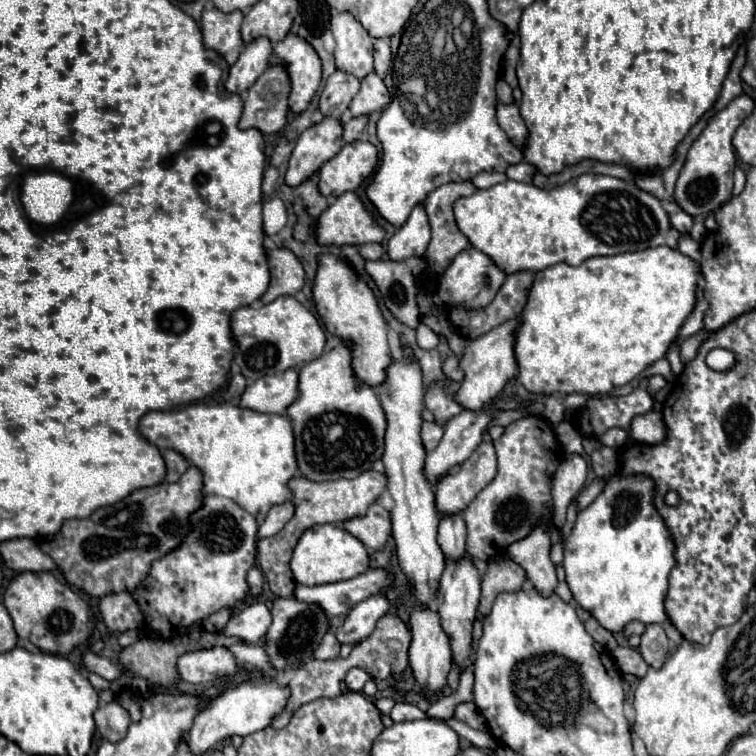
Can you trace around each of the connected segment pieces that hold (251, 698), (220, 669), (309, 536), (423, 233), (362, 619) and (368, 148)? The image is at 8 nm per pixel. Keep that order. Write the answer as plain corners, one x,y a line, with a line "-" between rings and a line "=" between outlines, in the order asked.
264,679
258,683
242,683
234,689
226,689
222,691
222,695
218,695
218,699
212,699
208,707
204,707
196,719
194,725
186,737
186,745
194,755
204,755
206,751
214,749
216,743
240,735
246,737
254,731
260,731
264,727
270,725
270,719
274,715
278,715
282,711
282,707
286,705
290,691
286,685
278,685
272,679
=
212,647
180,655
176,669
178,677
186,683
208,685
216,679
234,675
238,665
226,647
=
316,525
306,529
300,537
290,559
290,569
294,573
296,583
300,585
336,583
364,573
368,569
368,551
354,535
350,535
340,525
=
416,205
408,221
388,241
388,259
404,261
408,257
422,257
430,243
428,217
422,205
=
372,595
366,601
354,605
346,615
342,627
336,629
340,643
356,645
364,641
376,627
376,621
388,611
388,599
384,595
=
346,143
342,151
318,171
320,193
324,197
338,197
346,191
356,191
372,175
376,163
378,151
372,143

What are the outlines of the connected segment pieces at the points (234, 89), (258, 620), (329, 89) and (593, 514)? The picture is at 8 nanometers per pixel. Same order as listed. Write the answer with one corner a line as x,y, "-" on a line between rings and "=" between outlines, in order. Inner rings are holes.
256,39
244,45
238,61
230,67
230,75
224,83
228,93
244,95
254,81
268,69
268,57
272,55
272,43
268,39
=
250,601
238,609
222,629
226,635
244,639
246,643
258,643
272,623
270,611
262,601
=
334,71
326,87
320,93
320,113
330,119
340,119
344,111
348,109
352,97
358,93
360,81
354,79
354,75
346,75
344,71
=
614,475
608,481
606,489
596,497
596,501
578,513
572,535
566,541
564,569
572,597
610,633
622,633
624,627
632,621
640,621
644,625
650,623
662,625
666,621
664,597
668,591
668,575
676,565
676,559
672,537
662,517
654,509
652,497
654,483
648,477

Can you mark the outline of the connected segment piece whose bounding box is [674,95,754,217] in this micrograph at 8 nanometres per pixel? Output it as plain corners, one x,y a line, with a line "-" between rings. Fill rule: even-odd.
740,95
732,99
724,109
712,115
700,137
690,145
686,163
678,175
676,183
676,201
688,215
702,215
718,209
732,197
732,173
736,167
736,153
732,147
732,137
738,125
752,113
754,101
748,95

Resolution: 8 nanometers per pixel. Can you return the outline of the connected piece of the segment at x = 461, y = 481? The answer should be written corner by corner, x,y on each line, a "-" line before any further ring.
480,443
454,475
442,477
434,487
436,509
442,517
462,513
474,495
482,491
496,475
496,455
492,443

